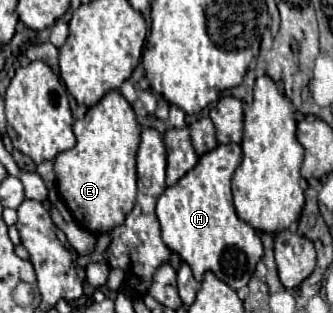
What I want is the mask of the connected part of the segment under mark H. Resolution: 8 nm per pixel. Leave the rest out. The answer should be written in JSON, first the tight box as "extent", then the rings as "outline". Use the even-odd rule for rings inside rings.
{"extent":[157,145,263,289],"outline":[[[217,145],[213,151],[201,155],[199,163],[181,177],[181,181],[167,187],[157,201],[157,217],[165,245],[193,269],[197,281],[203,279],[205,271],[213,271],[233,289],[241,289],[249,283],[263,257],[259,233],[241,221],[233,207],[231,177],[241,159],[241,145]]]}

